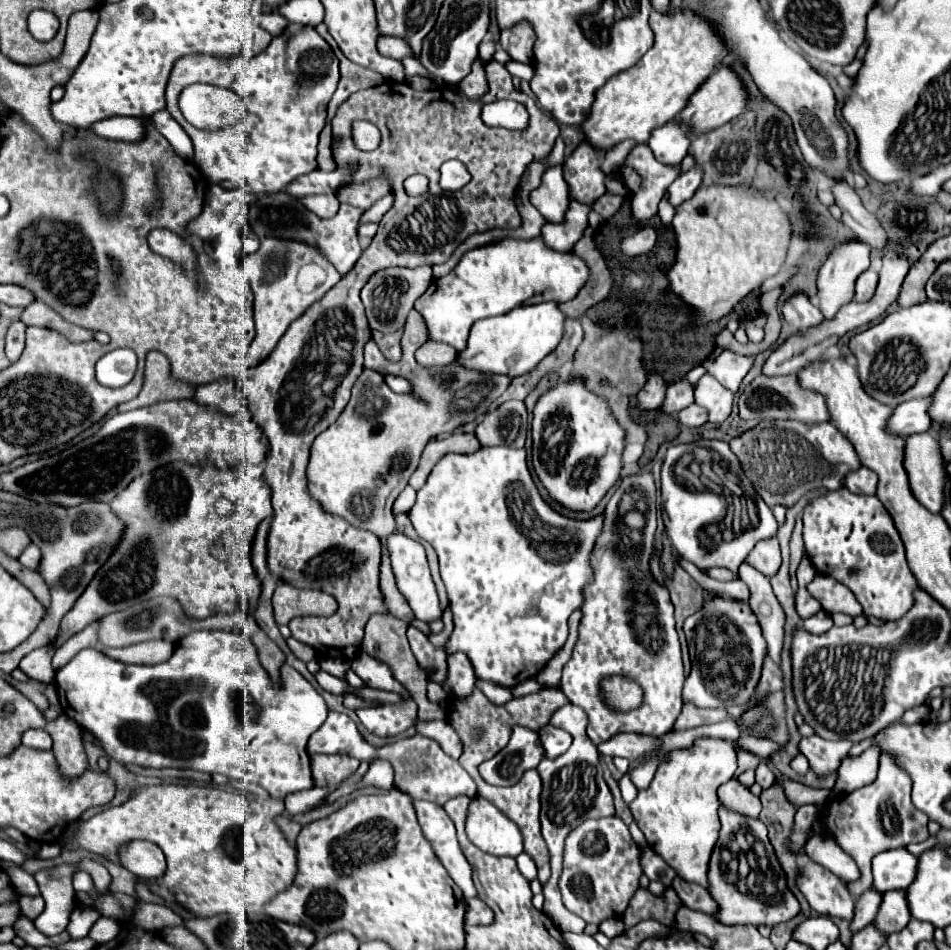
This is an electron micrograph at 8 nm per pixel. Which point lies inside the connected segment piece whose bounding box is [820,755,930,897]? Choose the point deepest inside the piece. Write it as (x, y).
(872, 819)

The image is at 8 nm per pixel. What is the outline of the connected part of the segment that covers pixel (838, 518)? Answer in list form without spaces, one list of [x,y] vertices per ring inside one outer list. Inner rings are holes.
[[[848,489],[828,491],[804,507],[802,519],[808,559],[818,573],[830,575],[846,587],[850,575],[850,591],[866,615],[894,621],[910,611],[918,583],[908,569],[894,521],[878,497],[856,495]]]

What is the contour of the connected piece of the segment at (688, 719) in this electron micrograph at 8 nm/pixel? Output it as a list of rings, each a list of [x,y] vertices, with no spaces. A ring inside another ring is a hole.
[[[686,703],[682,713],[680,713],[680,717],[676,719],[672,731],[700,727],[700,725],[710,725],[710,723],[718,723],[722,719],[726,719],[726,711],[724,709],[702,709],[702,707],[696,707],[692,703]]]

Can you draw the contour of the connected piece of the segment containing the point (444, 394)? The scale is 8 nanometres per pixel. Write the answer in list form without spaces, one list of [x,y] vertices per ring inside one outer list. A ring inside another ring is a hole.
[[[458,361],[414,369],[422,373],[420,381],[414,379],[412,385],[412,393],[418,393],[418,397],[394,393],[380,373],[366,375],[362,395],[352,391],[350,403],[336,423],[318,435],[308,465],[310,495],[318,499],[326,511],[342,515],[346,521],[354,523],[354,527],[366,527],[380,537],[390,535],[396,525],[386,499],[396,497],[408,485],[426,443],[438,433],[452,433],[458,425],[474,421],[512,383],[508,375],[482,373],[462,367]],[[470,381],[474,381],[472,403]]]

